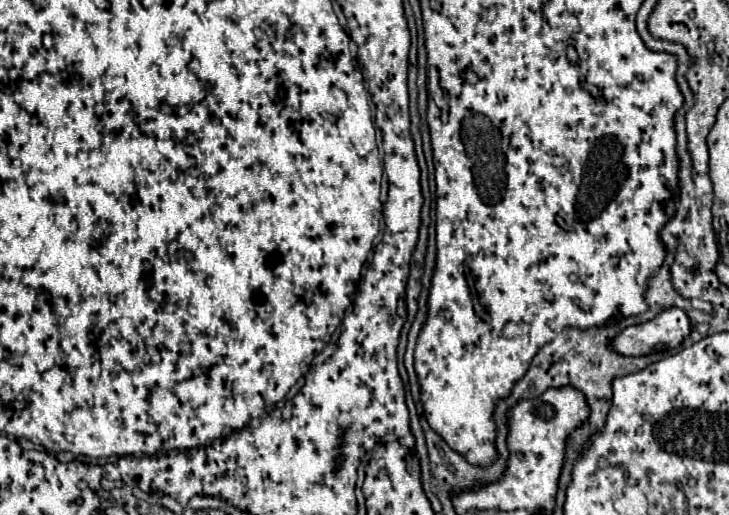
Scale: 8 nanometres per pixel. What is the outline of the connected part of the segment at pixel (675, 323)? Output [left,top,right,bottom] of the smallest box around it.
[612,307,692,355]

